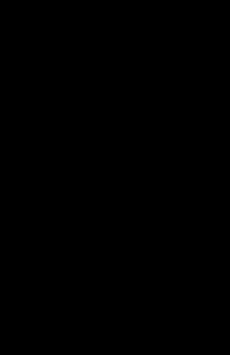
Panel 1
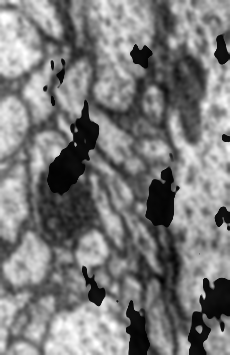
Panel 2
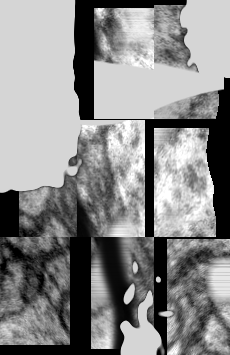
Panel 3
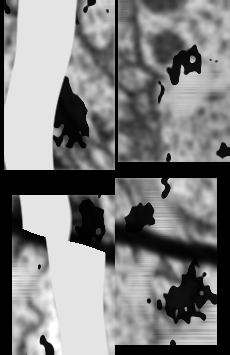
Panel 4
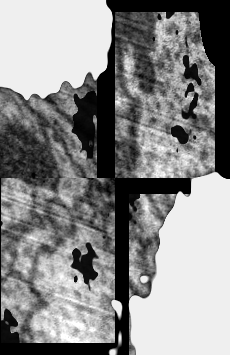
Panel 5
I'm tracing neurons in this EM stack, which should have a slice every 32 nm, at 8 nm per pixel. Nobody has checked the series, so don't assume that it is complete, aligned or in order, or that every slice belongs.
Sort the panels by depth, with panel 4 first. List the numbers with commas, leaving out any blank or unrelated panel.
4, 3, 5, 2

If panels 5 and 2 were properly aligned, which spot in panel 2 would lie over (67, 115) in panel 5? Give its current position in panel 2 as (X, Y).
(113, 164)

